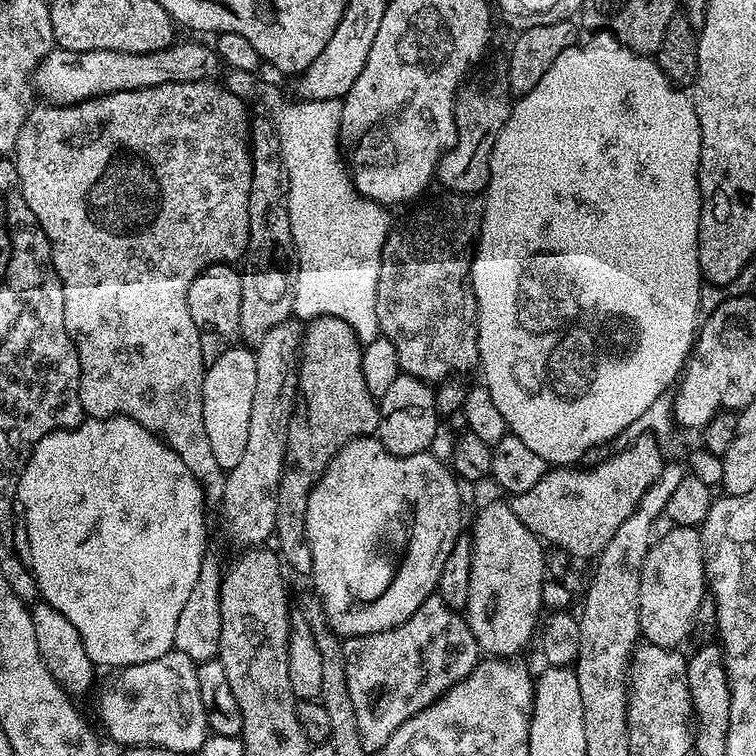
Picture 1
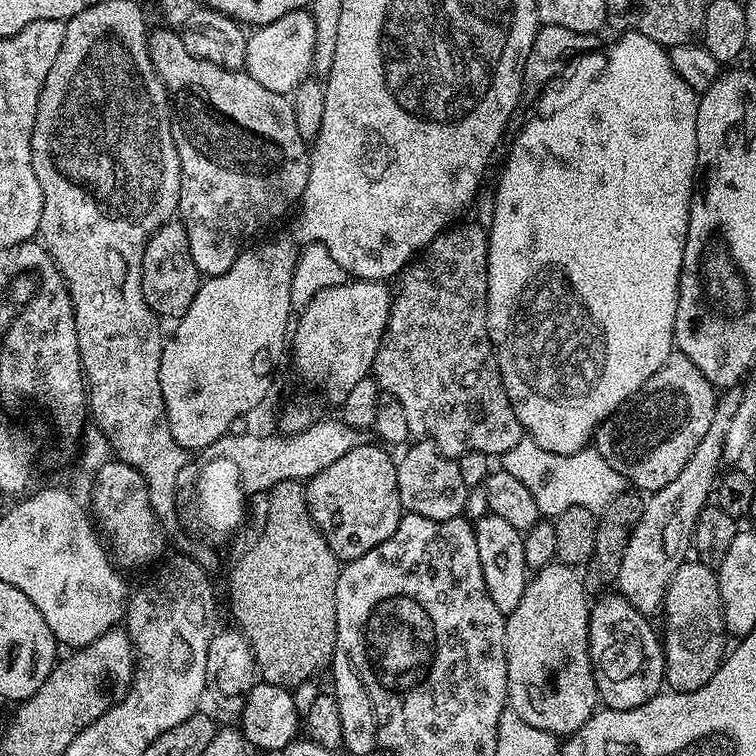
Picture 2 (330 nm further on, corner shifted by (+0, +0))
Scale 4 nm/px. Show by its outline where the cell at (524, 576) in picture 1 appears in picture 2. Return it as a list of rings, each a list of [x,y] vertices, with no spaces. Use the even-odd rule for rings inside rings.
[[[553,562],[545,568],[537,568],[531,573],[526,590],[522,594],[522,602],[514,611],[507,613],[504,621],[504,649],[506,650],[506,670],[508,671],[508,704],[511,711],[538,730],[551,732],[557,738],[567,738],[578,731],[598,708],[598,693],[596,690],[596,673],[592,670],[592,659],[588,649],[588,614],[590,611],[590,596],[584,586],[581,573],[568,564]]]

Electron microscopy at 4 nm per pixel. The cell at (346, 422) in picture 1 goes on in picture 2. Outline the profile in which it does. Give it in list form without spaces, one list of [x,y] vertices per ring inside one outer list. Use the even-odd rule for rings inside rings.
[[[376,442],[358,446],[307,481],[308,512],[341,562],[362,558],[393,536],[400,525],[397,461],[383,450]]]

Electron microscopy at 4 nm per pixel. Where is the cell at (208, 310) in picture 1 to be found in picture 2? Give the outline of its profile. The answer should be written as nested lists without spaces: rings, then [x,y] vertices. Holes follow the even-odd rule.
[[[173,218],[163,224],[144,247],[142,294],[157,317],[169,316],[169,321],[175,322],[186,314],[186,310],[190,310],[190,302],[194,302],[201,283],[200,271],[198,266],[194,266],[190,252],[190,238],[179,219]]]

